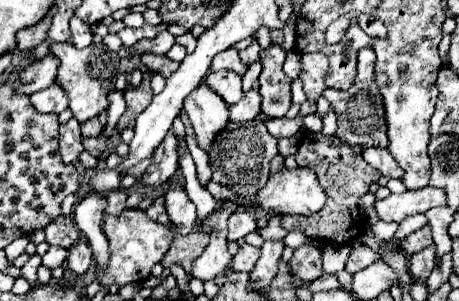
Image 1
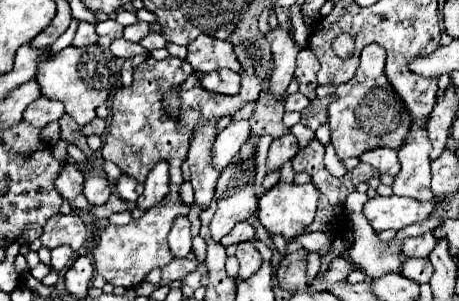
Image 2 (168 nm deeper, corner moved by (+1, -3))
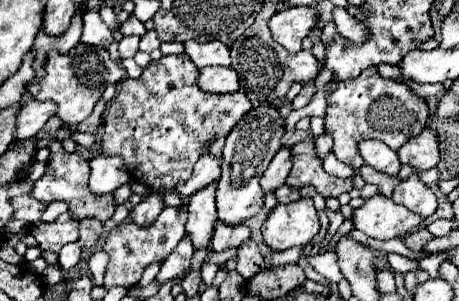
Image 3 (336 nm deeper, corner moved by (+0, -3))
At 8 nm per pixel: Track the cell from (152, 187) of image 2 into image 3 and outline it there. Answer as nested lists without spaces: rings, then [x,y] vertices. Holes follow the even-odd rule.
[[[151,193],[149,197],[145,197],[139,205],[133,207],[131,211],[131,221],[139,223],[141,227],[149,227],[155,223],[157,215],[163,211],[163,195],[161,193]]]

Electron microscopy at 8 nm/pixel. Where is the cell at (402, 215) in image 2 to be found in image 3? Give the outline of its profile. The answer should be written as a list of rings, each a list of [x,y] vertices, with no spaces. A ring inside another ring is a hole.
[[[379,193],[365,201],[359,209],[355,209],[351,219],[355,229],[363,231],[367,237],[373,239],[403,237],[405,233],[421,225],[419,215]]]

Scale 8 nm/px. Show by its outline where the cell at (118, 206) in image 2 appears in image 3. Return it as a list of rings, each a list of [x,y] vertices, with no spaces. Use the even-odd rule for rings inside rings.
[[[49,141],[47,149],[51,151],[49,153],[49,159],[47,159],[47,167],[45,167],[45,173],[39,181],[33,183],[33,197],[43,203],[43,205],[49,205],[51,201],[65,201],[69,205],[69,215],[71,219],[87,219],[87,217],[95,217],[99,221],[107,221],[111,219],[113,215],[113,195],[93,195],[87,187],[87,181],[89,179],[81,179],[81,167],[89,167],[89,161],[79,155],[79,153],[67,153],[61,145],[61,141]]]

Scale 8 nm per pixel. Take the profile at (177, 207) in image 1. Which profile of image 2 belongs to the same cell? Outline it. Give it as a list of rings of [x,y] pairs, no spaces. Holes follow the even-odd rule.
[[[188,217],[176,219],[174,225],[172,225],[172,231],[168,235],[168,243],[170,243],[170,249],[172,249],[174,257],[186,257],[192,251],[190,239],[192,239],[192,235],[190,235]]]

